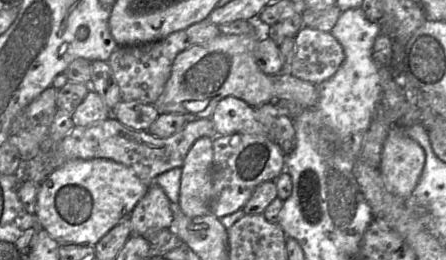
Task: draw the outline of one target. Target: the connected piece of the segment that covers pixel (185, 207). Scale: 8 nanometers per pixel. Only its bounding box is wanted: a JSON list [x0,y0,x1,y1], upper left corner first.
[178,138,213,217]

